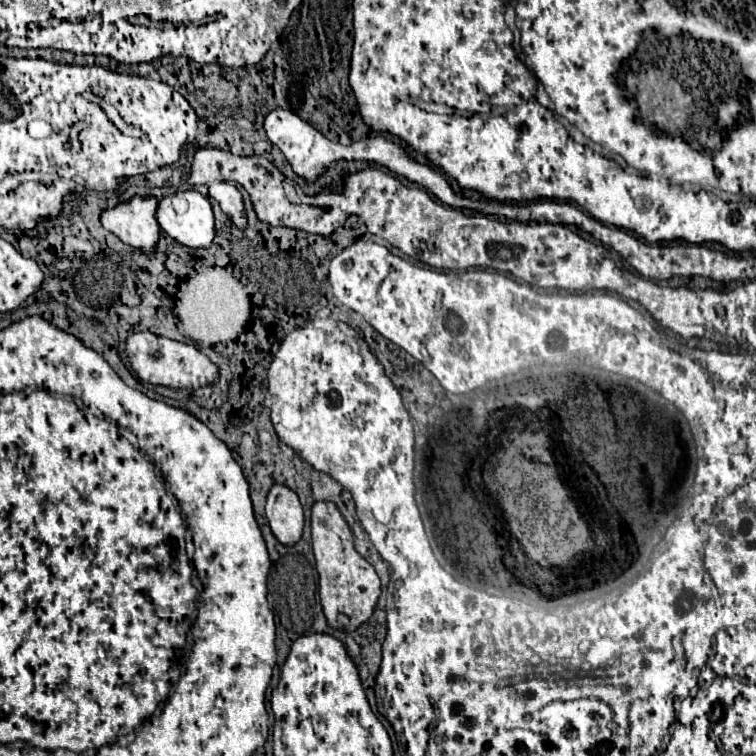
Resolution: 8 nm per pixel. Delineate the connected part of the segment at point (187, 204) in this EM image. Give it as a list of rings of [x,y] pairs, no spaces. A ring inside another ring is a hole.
[[[195,190],[165,196],[159,202],[157,220],[171,238],[187,248],[207,250],[215,238],[211,204]]]

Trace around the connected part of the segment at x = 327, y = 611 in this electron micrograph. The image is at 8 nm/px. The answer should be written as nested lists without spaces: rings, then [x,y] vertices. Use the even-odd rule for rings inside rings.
[[[331,502],[313,504],[311,532],[319,572],[319,598],[327,624],[337,630],[353,632],[373,616],[373,610],[381,596],[381,580],[375,568],[355,550],[353,534],[335,504]]]

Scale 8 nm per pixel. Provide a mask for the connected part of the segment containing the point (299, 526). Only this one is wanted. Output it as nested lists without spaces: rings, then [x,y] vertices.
[[[275,484],[269,490],[265,512],[271,524],[271,530],[281,544],[293,546],[301,540],[305,516],[303,516],[301,502],[293,490],[289,490],[287,486]]]

